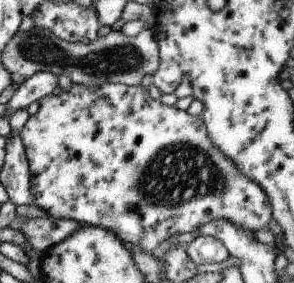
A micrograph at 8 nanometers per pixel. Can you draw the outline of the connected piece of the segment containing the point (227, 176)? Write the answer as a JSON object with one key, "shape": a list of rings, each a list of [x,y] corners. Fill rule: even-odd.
{"shape":[[[72,83],[67,92],[60,91],[58,95],[45,95],[39,99],[34,115],[28,116],[19,132],[23,144],[25,161],[29,168],[29,189],[32,189],[33,205],[44,211],[47,217],[53,219],[68,219],[75,223],[95,225],[111,231],[124,246],[139,247],[147,255],[155,254],[159,244],[175,234],[191,233],[201,229],[205,223],[218,222],[219,219],[231,223],[233,227],[241,227],[247,231],[258,231],[273,222],[272,207],[261,187],[241,175],[235,165],[223,157],[207,137],[207,129],[200,116],[189,117],[185,110],[180,110],[170,101],[163,104],[150,99],[141,85],[125,85],[123,83],[103,83],[99,87],[85,87]]]}

